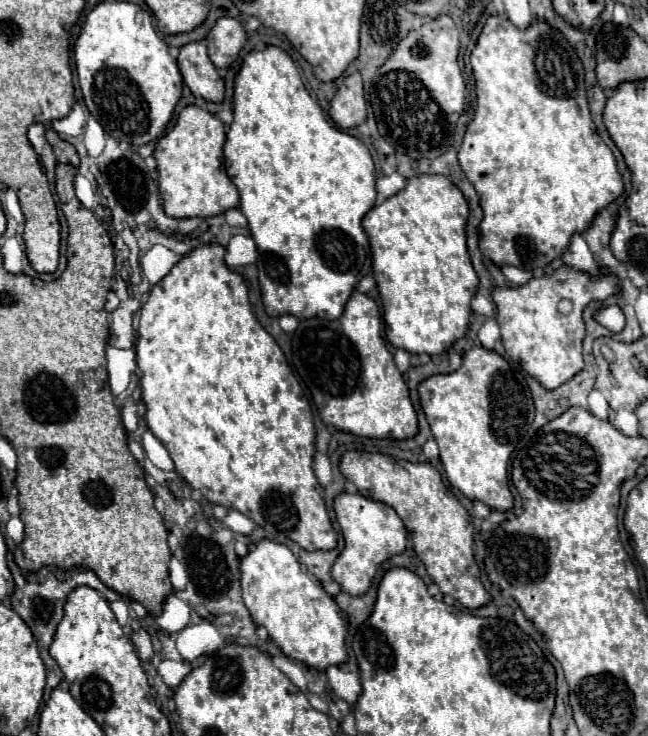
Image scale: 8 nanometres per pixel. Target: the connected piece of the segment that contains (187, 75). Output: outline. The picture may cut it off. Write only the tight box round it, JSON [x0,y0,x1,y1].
[177,42,225,102]

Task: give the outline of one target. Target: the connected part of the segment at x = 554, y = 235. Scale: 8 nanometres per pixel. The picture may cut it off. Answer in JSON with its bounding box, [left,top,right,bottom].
[459,16,623,270]

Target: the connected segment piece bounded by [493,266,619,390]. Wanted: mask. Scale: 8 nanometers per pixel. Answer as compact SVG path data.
M569 266L557 268L553 276L531 278L529 284L523 284L519 288L497 288L493 292L493 300L497 304L497 322L507 356L513 362L521 364L521 368L545 390L555 390L583 370L585 306L593 300L603 302L617 290L619 286L615 276L601 272L601 278L593 280L591 276L581 274Z

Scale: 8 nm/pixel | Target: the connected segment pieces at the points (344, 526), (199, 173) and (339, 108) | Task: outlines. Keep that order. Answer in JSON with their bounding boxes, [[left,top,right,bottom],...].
[[331,492,407,594],[157,106,239,218],[329,72,367,128]]

